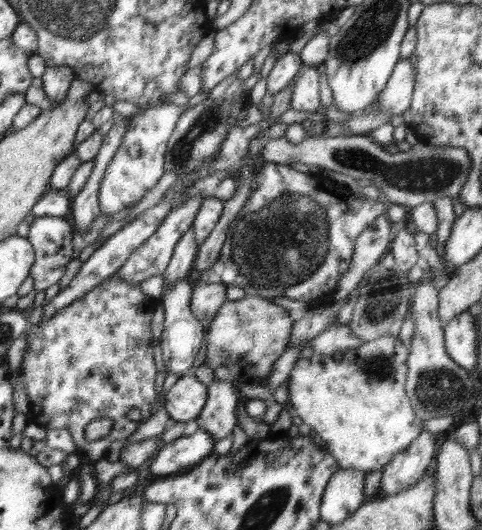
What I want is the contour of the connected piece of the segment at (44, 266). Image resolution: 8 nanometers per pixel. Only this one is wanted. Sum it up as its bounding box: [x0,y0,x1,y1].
[27,216,73,291]

